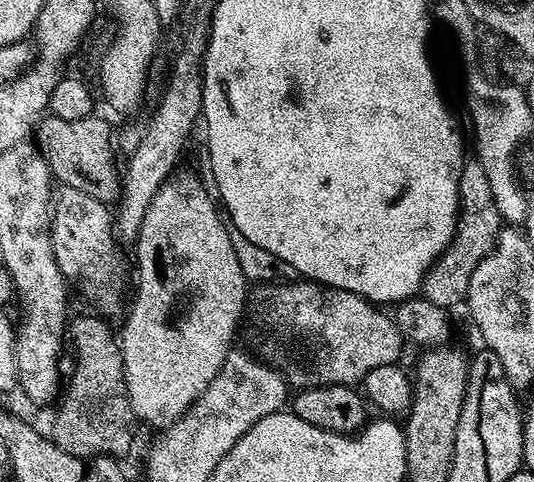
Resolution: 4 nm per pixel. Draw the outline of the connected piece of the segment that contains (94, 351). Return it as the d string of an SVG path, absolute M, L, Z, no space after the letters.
M80 314L75 318L76 315L70 322L70 346L76 349L76 363L72 366L72 379L69 382L67 379L66 389L59 399L60 411L52 422L50 437L66 452L75 454L81 460L88 460L91 454L123 455L134 430L134 415L124 387L124 361L120 355L120 343L114 330L112 334L111 328L102 319L95 318L92 314Z

